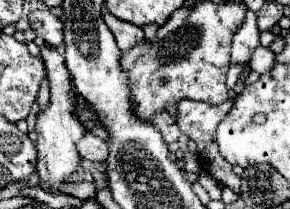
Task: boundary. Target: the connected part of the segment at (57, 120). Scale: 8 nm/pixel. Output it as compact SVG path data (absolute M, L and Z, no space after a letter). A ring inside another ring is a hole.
M42 45L40 47L44 63L46 63L46 71L48 71L48 81L50 81L50 107L38 115L36 121L36 133L38 133L38 141L36 141L36 149L38 149L38 175L40 175L40 187L42 191L48 193L62 193L60 185L70 183L70 177L76 173L76 169L82 163L82 157L76 151L76 143L78 139L82 139L82 135L86 133L82 129L82 125L78 123L78 119L74 117L74 93L72 93L72 79L70 73L64 65L64 57L50 45Z

